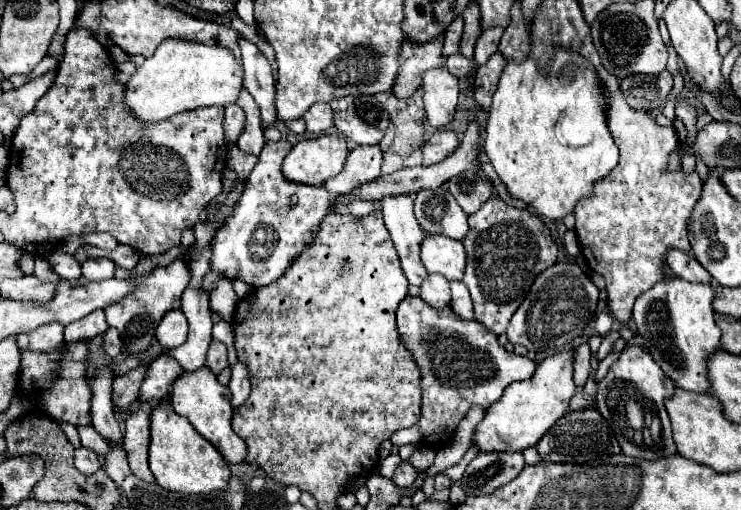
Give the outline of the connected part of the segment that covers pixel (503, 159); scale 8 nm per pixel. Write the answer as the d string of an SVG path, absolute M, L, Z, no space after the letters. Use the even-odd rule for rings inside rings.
M557 47L547 73L539 73L537 63L529 57L523 63L507 63L501 73L499 87L493 93L483 151L499 179L507 185L507 191L515 199L535 207L541 217L561 221L565 215L573 213L577 201L593 195L593 185L609 175L619 157L617 145L607 129L605 99L593 65L579 53L563 47Z

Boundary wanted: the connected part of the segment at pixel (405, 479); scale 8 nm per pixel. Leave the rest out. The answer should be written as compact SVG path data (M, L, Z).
M403 461L403 463L395 469L393 483L395 483L397 487L411 487L413 481L415 481L415 477L417 477L417 469L415 469L411 463Z

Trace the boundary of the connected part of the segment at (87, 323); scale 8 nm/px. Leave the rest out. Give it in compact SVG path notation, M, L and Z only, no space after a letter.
M97 309L93 313L89 313L87 317L73 321L69 325L65 325L65 341L67 343L75 343L75 341L87 341L95 335L103 335L107 329L107 321L105 321L105 313L103 309Z

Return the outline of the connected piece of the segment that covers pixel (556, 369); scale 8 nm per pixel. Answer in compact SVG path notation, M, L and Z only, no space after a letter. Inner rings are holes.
M569 349L543 359L531 379L509 385L503 397L487 407L485 419L475 427L473 445L479 453L523 451L535 447L537 439L541 439L541 435L545 435L545 431L567 413L573 393L573 349Z

